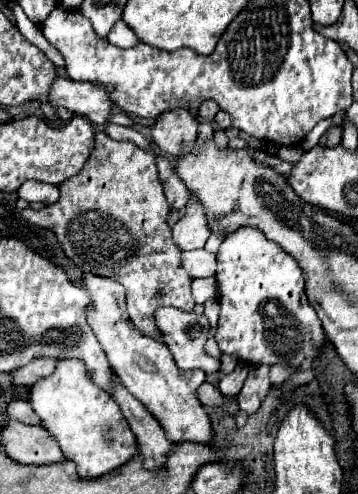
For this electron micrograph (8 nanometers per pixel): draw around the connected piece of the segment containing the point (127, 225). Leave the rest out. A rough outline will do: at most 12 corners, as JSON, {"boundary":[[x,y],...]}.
{"boundary":[[96,134],[60,200],[20,210],[86,272],[192,312],[154,156]]}

